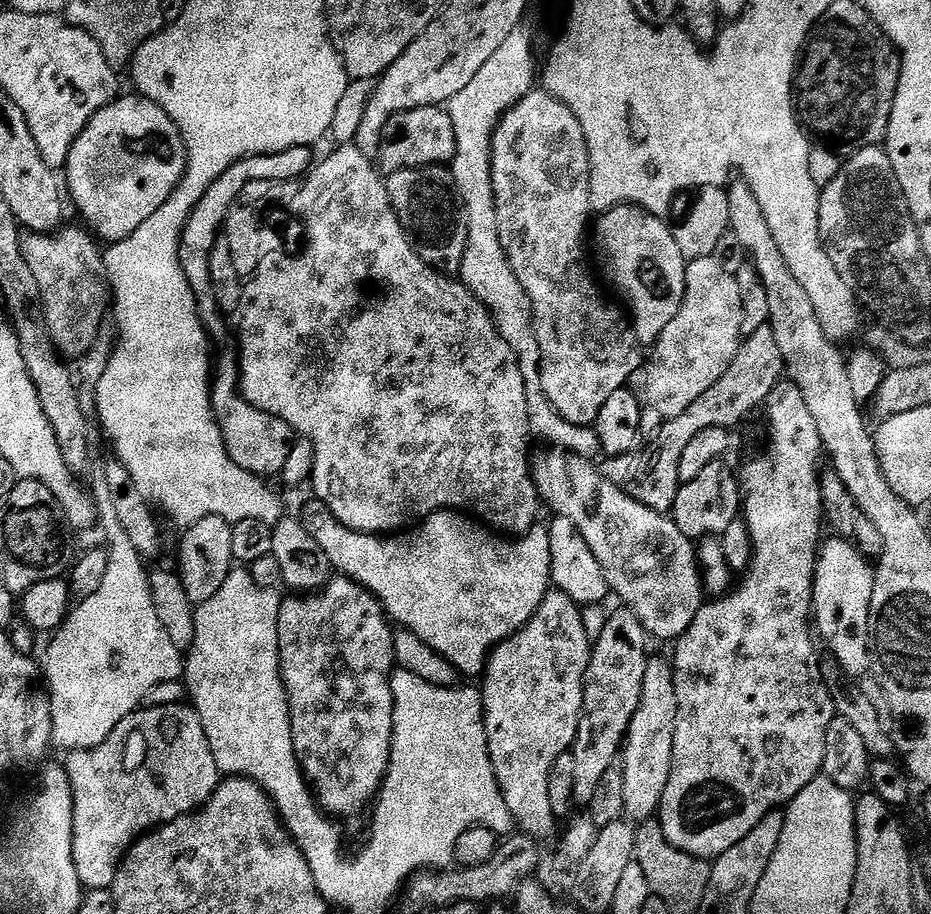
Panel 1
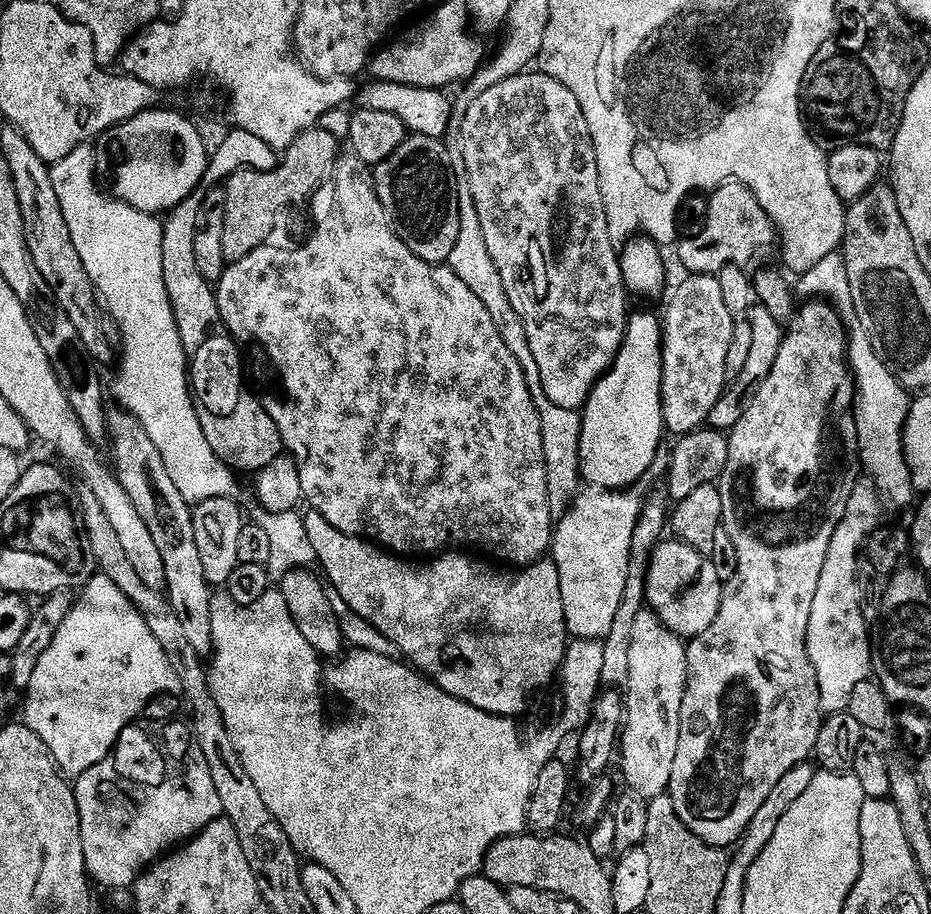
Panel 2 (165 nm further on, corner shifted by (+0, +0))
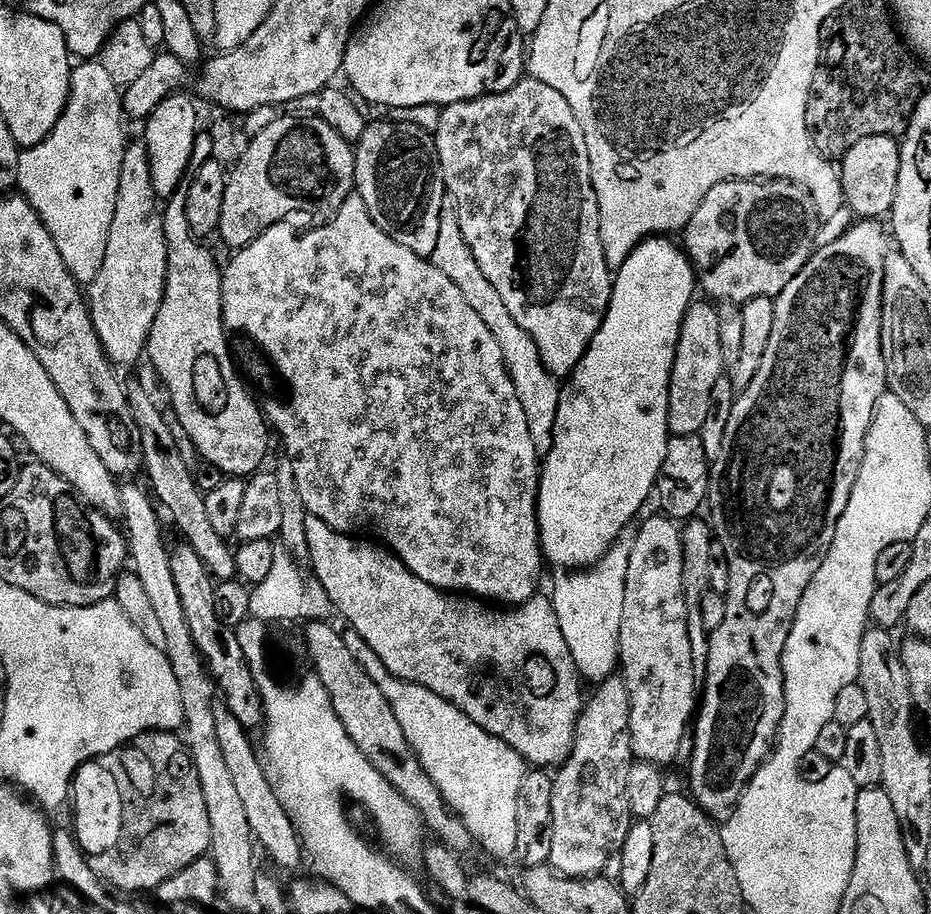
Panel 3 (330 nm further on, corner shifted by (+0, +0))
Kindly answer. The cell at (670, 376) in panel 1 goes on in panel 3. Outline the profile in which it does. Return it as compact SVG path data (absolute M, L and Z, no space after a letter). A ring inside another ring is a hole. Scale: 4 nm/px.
M697 299L686 310L668 391L668 430L672 436L695 436L707 422L710 394L715 382L726 372L718 322L717 305L707 299Z

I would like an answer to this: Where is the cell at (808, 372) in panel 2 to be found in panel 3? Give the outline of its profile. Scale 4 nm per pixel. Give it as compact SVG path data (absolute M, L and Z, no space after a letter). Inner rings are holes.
M861 219L859 222L853 223L846 234L842 234L842 238L838 238L838 242L830 242L825 248L817 248L812 253L808 264L799 274L790 282L790 286L786 286L786 290L782 290L782 294L775 297L776 309L774 310L774 331L770 334L770 346L766 346L766 354L762 354L762 366L758 366L758 374L754 374L754 382L750 382L750 386L746 386L736 397L736 405L733 406L733 413L730 414L729 425L726 426L725 444L722 450L722 456L711 465L710 479L708 481L708 498L706 501L707 507L712 507L712 516L710 515L710 523L714 529L714 536L717 541L720 541L725 546L725 556L729 564L729 590L726 595L726 618L722 618L722 626L711 629L708 637L708 650L706 653L706 661L708 660L708 677L703 677L702 680L702 699L698 704L698 715L694 720L694 736L696 732L696 741L692 744L692 766L688 770L688 784L692 787L690 791L691 799L695 800L696 805L708 813L713 818L723 817L725 814L731 813L736 807L740 796L744 793L744 788L754 778L754 774L768 759L773 748L776 747L776 740L780 736L780 727L782 726L782 718L784 717L784 671L782 670L782 654L786 646L786 638L790 638L790 630L794 618L798 614L798 606L802 602L802 598L806 594L806 590L810 586L810 582L814 582L814 574L818 574L818 570L822 566L822 562L826 558L826 554L830 550L830 546L834 542L834 534L838 526L838 518L842 518L842 510L846 510L846 502L850 502L850 494L854 490L854 482L858 482L858 474L860 467L864 465L864 451L866 450L866 438L868 431L872 425L872 419L876 413L876 404L884 397L884 393L889 391L888 375L886 374L886 358L882 354L882 282L884 281L884 271L886 270L886 258L890 251L890 236L886 231L885 225L879 219Z

